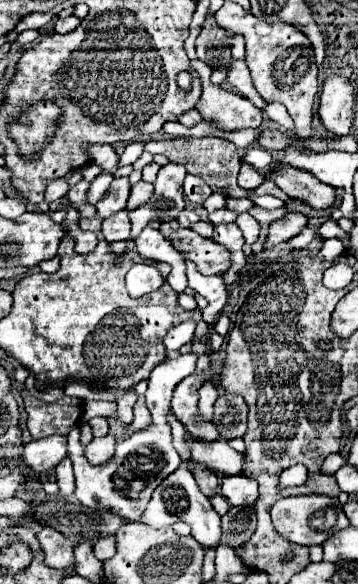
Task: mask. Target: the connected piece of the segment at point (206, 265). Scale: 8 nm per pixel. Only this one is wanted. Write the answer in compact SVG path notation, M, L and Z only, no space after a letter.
M176 220L164 222L160 226L160 232L172 242L178 252L182 252L184 258L192 260L202 274L222 274L230 266L230 252L224 246L202 238L190 228L182 228Z

